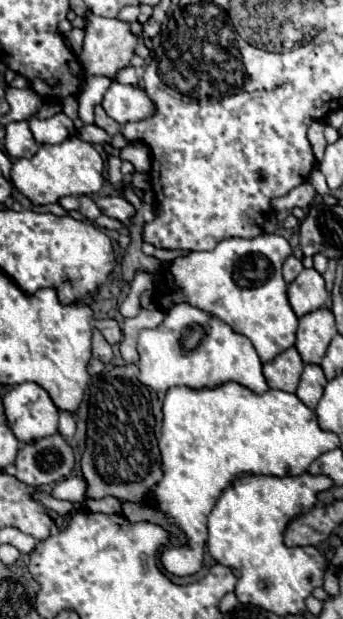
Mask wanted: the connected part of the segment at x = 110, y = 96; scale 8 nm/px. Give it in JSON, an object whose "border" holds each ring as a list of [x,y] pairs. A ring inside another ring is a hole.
{"border":[[[113,82],[105,92],[103,108],[121,126],[153,116],[153,100],[145,96],[145,90],[141,86],[125,86],[119,82]]]}

